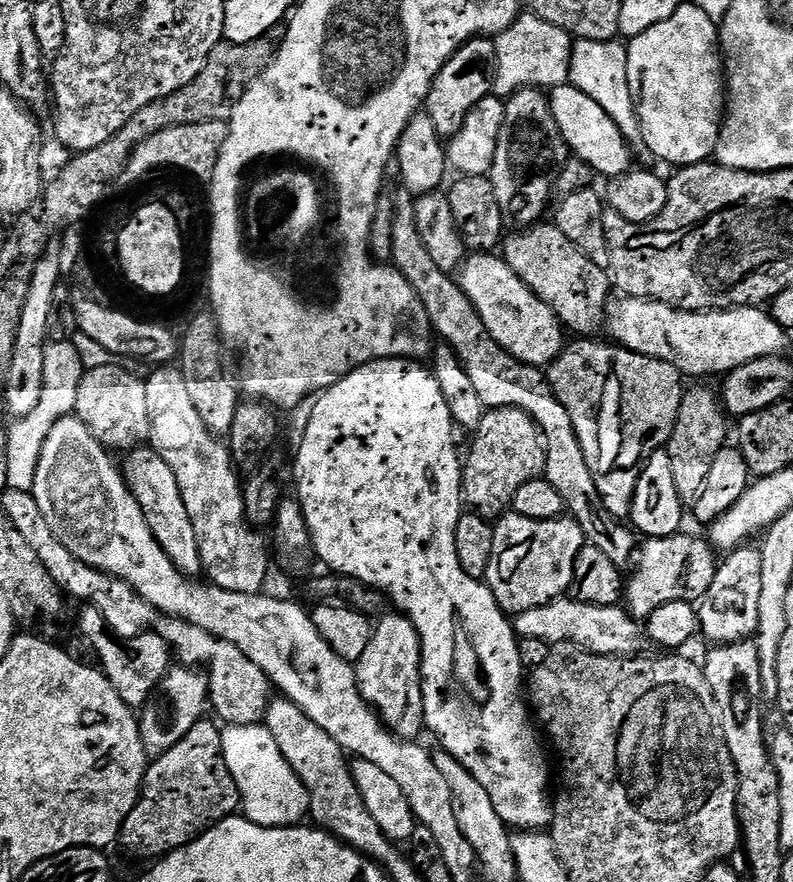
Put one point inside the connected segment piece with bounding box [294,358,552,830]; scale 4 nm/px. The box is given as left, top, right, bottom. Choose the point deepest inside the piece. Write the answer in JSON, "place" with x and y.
{"place":[378,478]}

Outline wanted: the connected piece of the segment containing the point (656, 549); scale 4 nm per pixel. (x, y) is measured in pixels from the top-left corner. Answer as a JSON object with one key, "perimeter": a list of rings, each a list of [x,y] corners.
{"perimeter":[[[654,536],[639,545],[634,556],[636,569],[626,580],[622,597],[626,611],[638,622],[647,618],[666,602],[686,602],[695,605],[704,599],[706,590],[714,582],[718,567],[718,552],[707,539],[696,536]]]}

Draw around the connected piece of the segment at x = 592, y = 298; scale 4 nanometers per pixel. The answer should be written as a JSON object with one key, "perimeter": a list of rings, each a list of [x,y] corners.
{"perimeter":[[[540,222],[513,233],[502,244],[502,256],[510,270],[520,276],[538,299],[551,305],[557,319],[569,333],[596,334],[599,328],[601,331],[610,304],[608,291],[614,288],[609,273],[590,262],[582,250],[572,247],[566,234],[562,234],[555,223]]]}

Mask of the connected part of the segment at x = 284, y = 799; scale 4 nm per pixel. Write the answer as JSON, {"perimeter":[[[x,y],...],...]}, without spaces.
{"perimeter":[[[230,724],[222,731],[222,750],[226,766],[240,791],[243,815],[263,828],[291,828],[309,815],[308,791],[294,774],[290,762],[282,758],[278,742],[259,724]]]}

